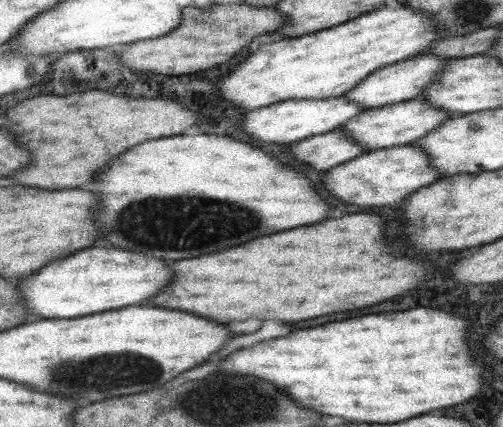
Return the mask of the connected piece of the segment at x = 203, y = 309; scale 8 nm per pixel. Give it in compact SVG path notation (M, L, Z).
M349 214L255 238L229 250L167 262L173 272L171 284L143 304L181 310L215 322L247 318L297 322L377 304L419 286L425 280L425 272L427 276L431 272L431 268L415 260L393 260L385 246L383 230L385 224L379 216Z

